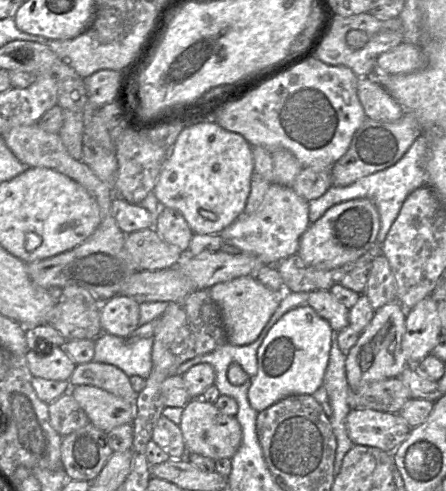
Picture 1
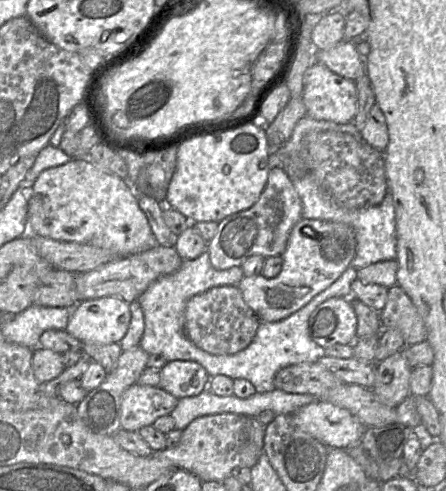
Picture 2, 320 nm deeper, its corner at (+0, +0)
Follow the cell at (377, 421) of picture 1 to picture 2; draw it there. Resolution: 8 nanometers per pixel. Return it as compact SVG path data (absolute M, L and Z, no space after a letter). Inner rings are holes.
M315 401L293 413L303 431L331 448L345 449L361 441L366 427L355 415L326 401Z

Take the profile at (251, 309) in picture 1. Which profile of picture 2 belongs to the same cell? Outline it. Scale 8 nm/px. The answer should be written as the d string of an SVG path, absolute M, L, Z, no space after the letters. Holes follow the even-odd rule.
M301 218L291 229L282 269L274 278L244 276L238 288L261 322L284 320L327 289L350 266L356 252L354 229L344 223Z

